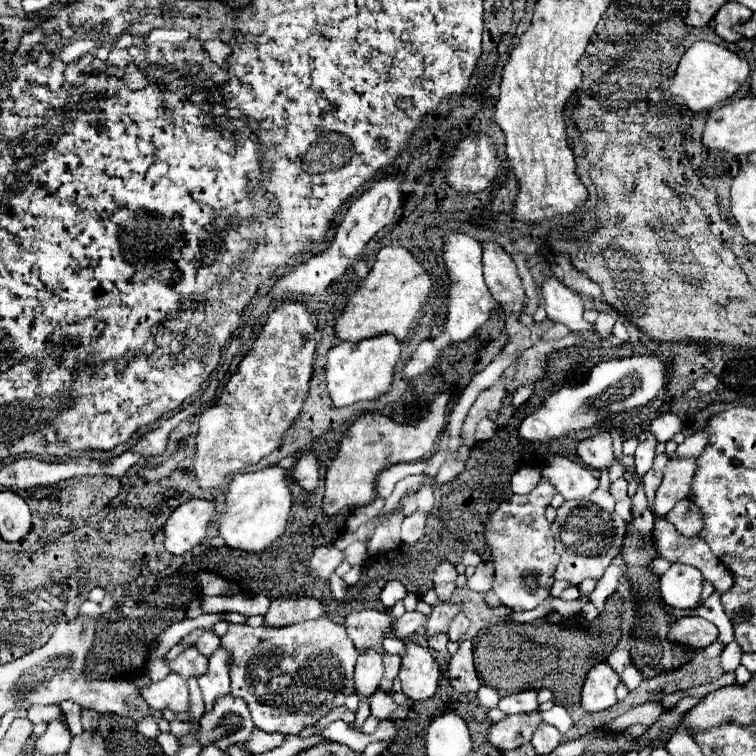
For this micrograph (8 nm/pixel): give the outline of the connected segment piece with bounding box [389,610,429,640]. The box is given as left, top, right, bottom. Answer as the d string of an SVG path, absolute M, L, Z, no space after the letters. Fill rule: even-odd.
M415 610L415 612L405 612L399 620L395 620L395 622L391 624L389 634L395 636L395 638L405 640L409 634L417 632L417 628L423 626L423 622L427 622L427 618L429 618L429 616L423 616L423 614L417 612L417 610Z

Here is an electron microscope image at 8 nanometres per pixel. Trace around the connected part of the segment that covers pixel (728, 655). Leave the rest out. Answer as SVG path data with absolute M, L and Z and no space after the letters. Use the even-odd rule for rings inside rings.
M735 640L725 646L725 650L721 652L721 668L725 674L735 672L735 668L739 666L739 656L741 656L741 648L735 644Z

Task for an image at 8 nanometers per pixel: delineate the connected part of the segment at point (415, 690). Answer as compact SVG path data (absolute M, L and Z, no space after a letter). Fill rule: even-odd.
M407 642L407 654L401 664L401 686L403 694L415 702L431 698L441 682L441 668L431 652L415 642Z

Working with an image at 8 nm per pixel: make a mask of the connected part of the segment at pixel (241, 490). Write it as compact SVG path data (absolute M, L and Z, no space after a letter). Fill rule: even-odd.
M277 464L257 472L233 476L227 490L225 512L219 516L219 534L225 538L227 546L247 552L261 552L285 532L287 516L293 502L287 478L289 470Z

